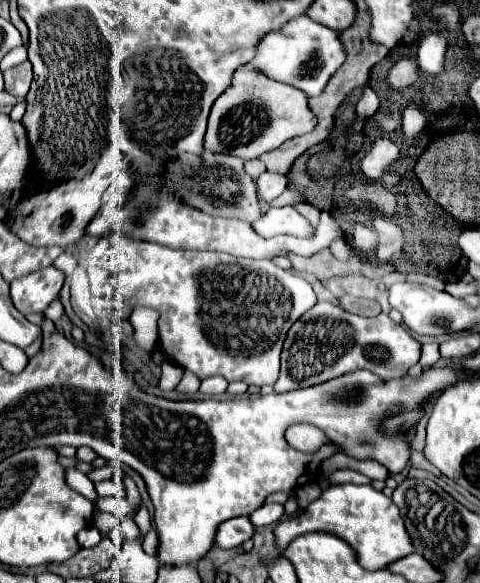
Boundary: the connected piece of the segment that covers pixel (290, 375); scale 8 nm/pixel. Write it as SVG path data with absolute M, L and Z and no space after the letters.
M321 301L303 317L299 317L289 329L281 351L281 373L273 387L277 393L285 393L319 385L355 369L369 369L389 381L407 375L409 367L419 361L419 353L421 345L409 335L405 327L391 321L389 315L381 313L377 317L359 317L347 313L337 303Z

